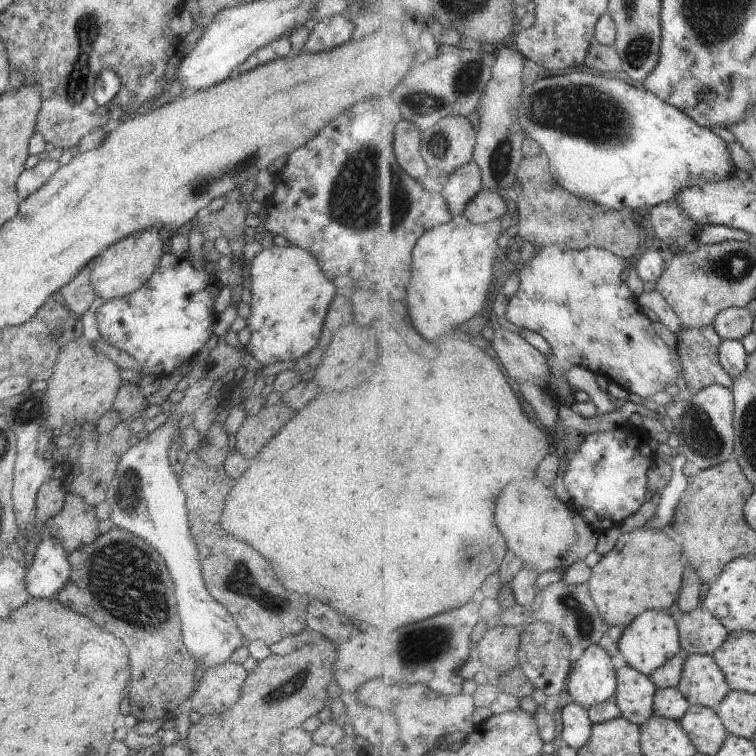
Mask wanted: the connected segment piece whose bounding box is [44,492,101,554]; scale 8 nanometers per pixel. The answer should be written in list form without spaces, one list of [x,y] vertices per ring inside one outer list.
[[[67,493],[65,506],[60,514],[50,518],[44,529],[56,538],[70,554],[82,546],[90,545],[101,535],[94,507],[88,505],[78,494]]]

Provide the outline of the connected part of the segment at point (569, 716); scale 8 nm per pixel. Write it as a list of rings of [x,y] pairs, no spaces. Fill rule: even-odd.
[[[575,701],[563,708],[563,743],[578,752],[592,740],[595,725],[590,719],[589,710]]]

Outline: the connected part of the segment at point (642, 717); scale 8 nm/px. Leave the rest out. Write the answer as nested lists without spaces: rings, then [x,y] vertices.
[[[625,662],[619,664],[618,670],[619,690],[615,700],[623,717],[644,727],[656,714],[655,700],[660,689],[651,677]]]

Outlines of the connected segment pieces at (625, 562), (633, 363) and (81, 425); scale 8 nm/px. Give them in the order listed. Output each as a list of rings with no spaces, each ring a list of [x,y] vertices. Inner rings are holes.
[[[642,527],[623,534],[615,548],[618,548],[616,552],[608,554],[602,564],[592,568],[590,578],[590,594],[610,626],[626,629],[647,611],[667,612],[670,606],[678,602],[684,586],[688,556],[672,536],[664,530]],[[620,548],[624,548],[622,558]]]
[[[558,244],[548,246],[540,256],[532,260],[528,268],[524,268],[522,284],[516,295],[510,298],[506,319],[522,329],[532,328],[532,331],[538,332],[552,344],[554,357],[549,360],[554,374],[554,390],[548,393],[550,396],[562,396],[564,400],[568,400],[568,396],[575,396],[576,388],[568,380],[568,372],[574,366],[586,366],[593,372],[607,376],[629,393],[638,394],[643,399],[664,390],[676,389],[676,384],[683,375],[680,352],[658,336],[654,322],[644,312],[640,299],[634,296],[629,284],[622,280],[626,263],[618,254],[607,249],[572,250],[568,245]]]
[[[83,335],[72,340],[60,350],[54,373],[45,389],[48,404],[46,432],[51,434],[69,424],[77,428],[80,435],[89,437],[95,433],[99,420],[112,410],[122,384],[119,366],[100,352],[92,341],[87,341]]]

